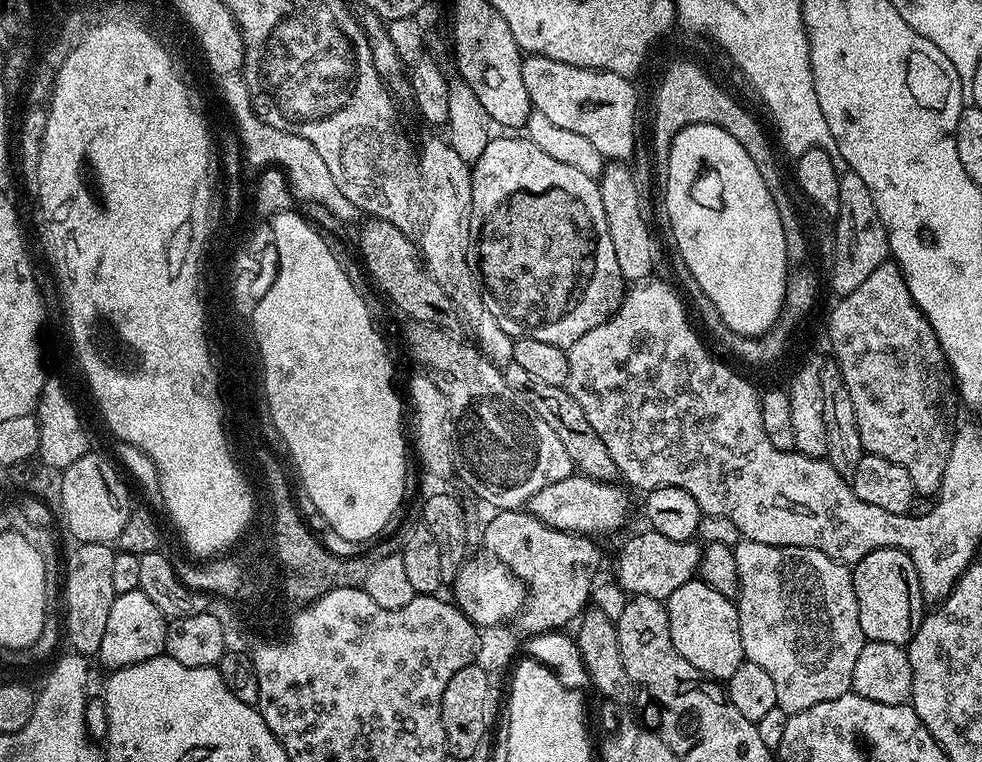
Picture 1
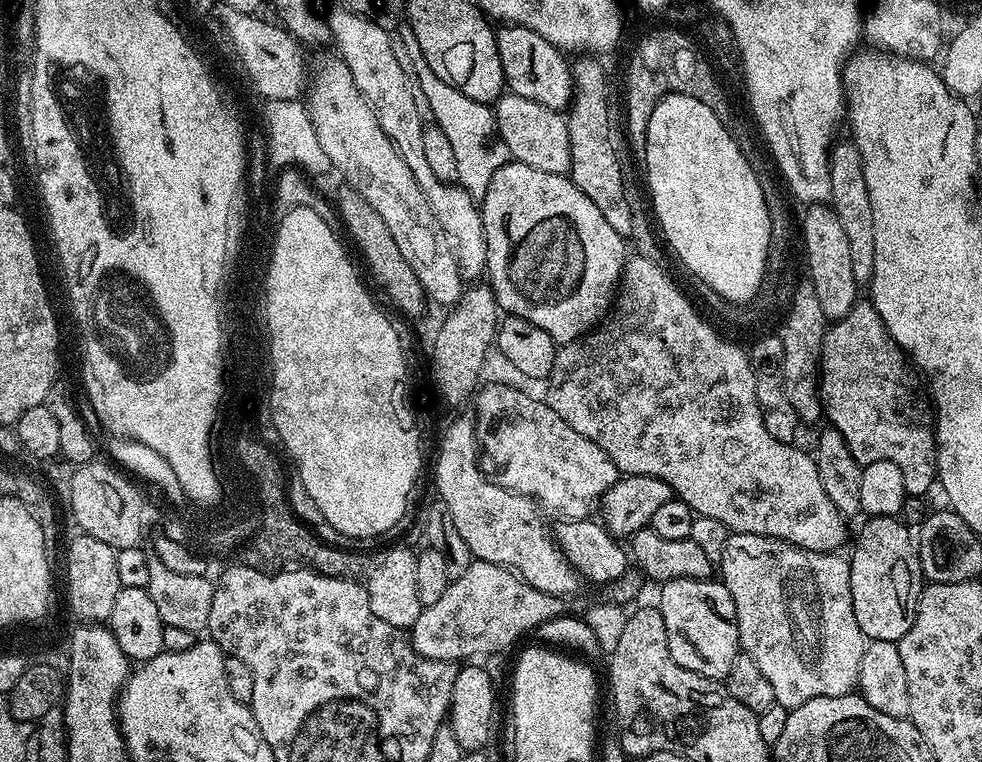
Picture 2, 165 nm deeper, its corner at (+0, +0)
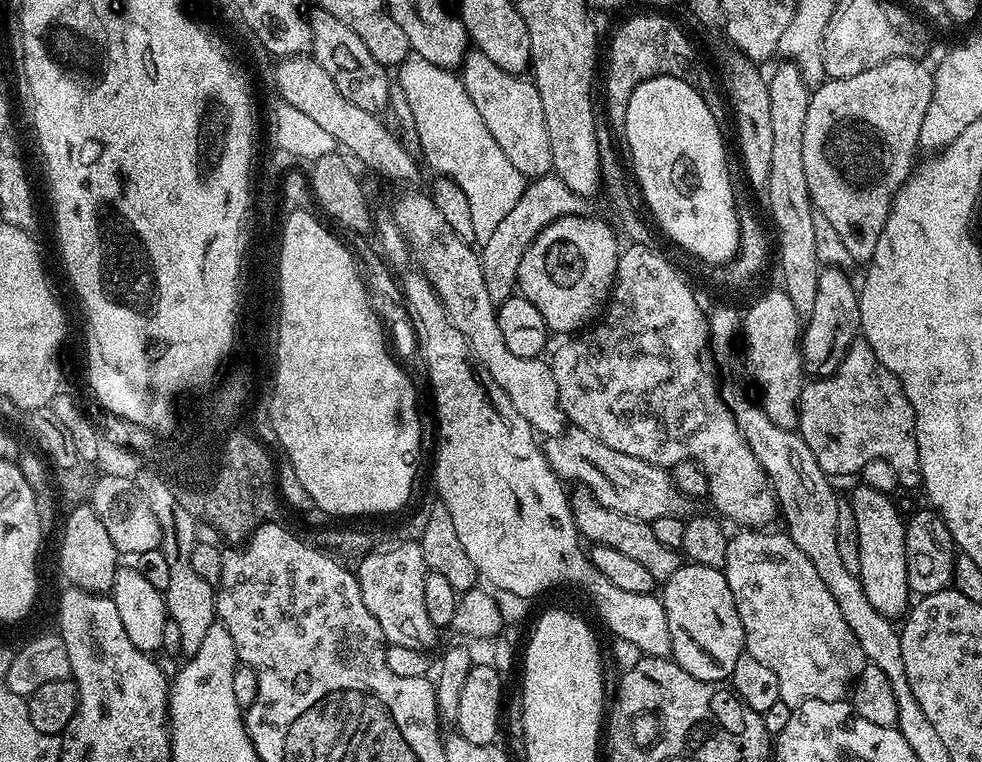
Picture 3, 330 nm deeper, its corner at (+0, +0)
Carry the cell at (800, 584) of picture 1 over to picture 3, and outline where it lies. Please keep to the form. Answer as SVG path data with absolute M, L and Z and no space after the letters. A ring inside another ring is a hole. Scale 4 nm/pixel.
M740 530L737 536L733 535L728 541L726 550L726 562L722 569L726 582L734 594L734 602L738 606L738 618L742 618L742 630L744 631L744 647L747 655L758 658L770 671L778 678L778 694L780 700L786 702L786 706L797 708L802 702L807 700L842 700L849 695L854 681L865 666L864 651L862 646L858 646L858 638L846 626L846 618L842 618L842 610L838 610L838 602L834 602L834 594L826 590L826 582L818 576L818 570L814 570L814 562L794 546L794 542L783 531L768 532L772 530Z

